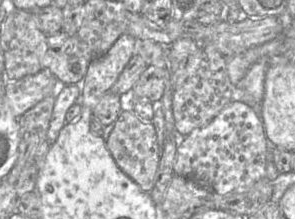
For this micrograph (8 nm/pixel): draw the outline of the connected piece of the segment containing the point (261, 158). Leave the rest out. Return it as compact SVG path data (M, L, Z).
M232 101L210 123L180 140L174 174L220 195L245 192L266 177L268 151L261 119L244 102Z

